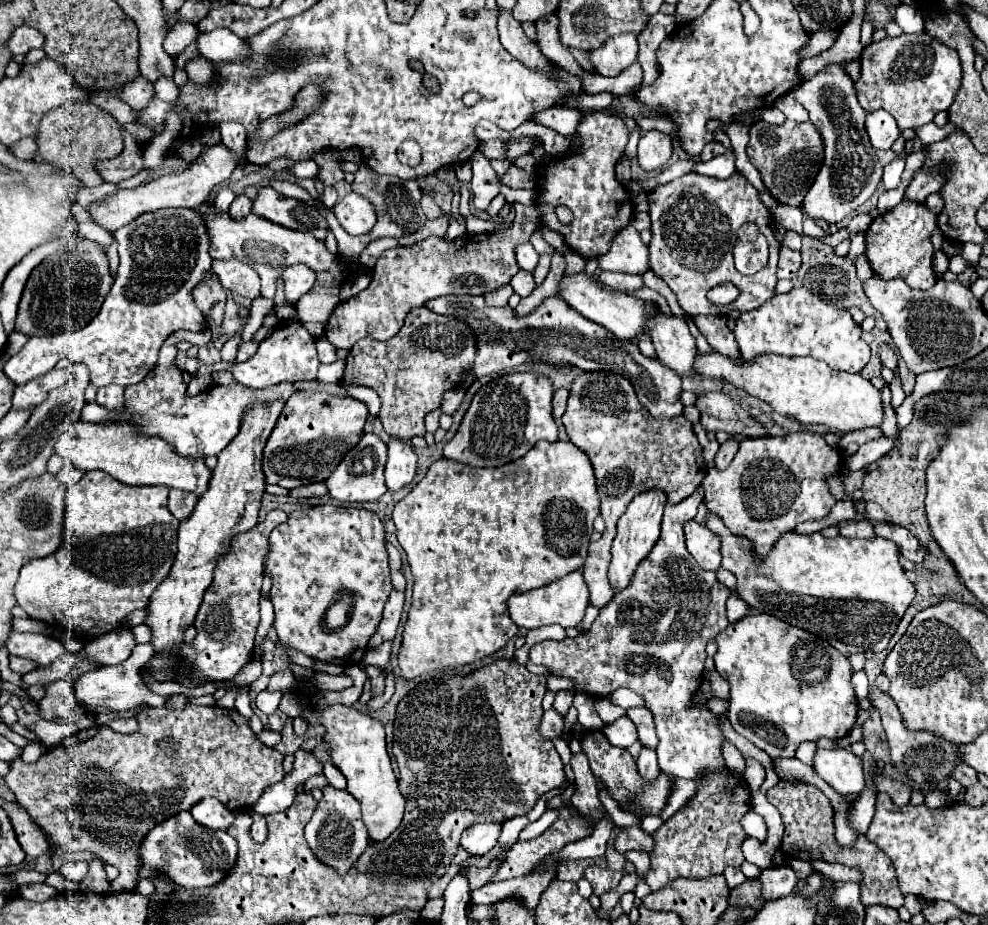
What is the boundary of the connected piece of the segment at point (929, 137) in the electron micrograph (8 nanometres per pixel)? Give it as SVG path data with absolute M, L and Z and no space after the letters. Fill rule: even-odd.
M930 122L930 124L922 126L922 130L914 130L914 132L922 140L922 144L928 146L928 144L934 144L934 142L944 140L948 134L952 134L952 130L958 130L958 126L954 126L952 122L948 124L948 128L938 128L934 122Z

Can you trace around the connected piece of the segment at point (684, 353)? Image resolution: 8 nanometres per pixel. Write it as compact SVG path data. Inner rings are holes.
M658 312L654 326L650 326L650 338L656 348L656 356L662 364L678 372L680 376L694 374L692 362L696 356L696 344L688 330L688 324L674 316Z

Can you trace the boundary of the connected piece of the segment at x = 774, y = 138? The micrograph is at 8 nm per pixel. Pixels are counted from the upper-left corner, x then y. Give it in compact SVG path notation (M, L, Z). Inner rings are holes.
M786 120L780 126L756 122L750 128L750 142L746 146L746 154L760 172L760 178L772 198L776 198L780 204L800 206L822 166L822 136L812 122L798 124Z

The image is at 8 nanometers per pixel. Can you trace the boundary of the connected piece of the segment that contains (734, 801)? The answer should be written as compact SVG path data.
M726 770L726 774L714 772L696 778L696 794L690 802L652 834L654 850L650 850L652 868L646 874L648 886L660 890L680 876L706 878L722 874L726 866L740 868L744 862L742 842L748 836L740 826L740 818L750 808L750 788L740 774Z

